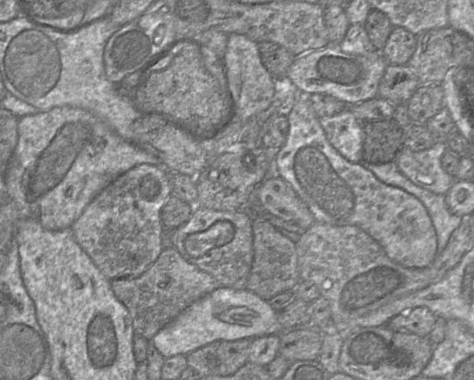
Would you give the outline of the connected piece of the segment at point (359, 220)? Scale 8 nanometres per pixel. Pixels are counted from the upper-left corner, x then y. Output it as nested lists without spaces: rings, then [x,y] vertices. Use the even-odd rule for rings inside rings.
[[[299,93],[297,94],[297,99],[289,111],[287,118],[288,136],[283,146],[277,151],[277,154],[275,155],[276,174],[285,180],[292,187],[301,201],[306,204],[312,213],[315,222],[322,222],[335,226],[357,226],[374,238],[382,246],[387,256],[392,261],[406,268],[424,268],[429,266],[437,256],[437,235],[429,213],[425,206],[419,201],[419,199],[401,188],[383,183],[370,170],[364,168],[361,163],[353,163],[344,158],[328,141],[325,131],[320,124],[319,118],[317,117],[308,96]]]

